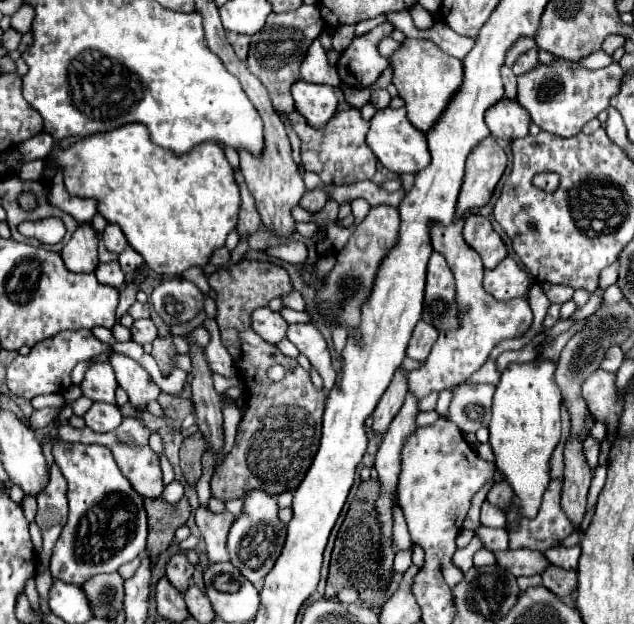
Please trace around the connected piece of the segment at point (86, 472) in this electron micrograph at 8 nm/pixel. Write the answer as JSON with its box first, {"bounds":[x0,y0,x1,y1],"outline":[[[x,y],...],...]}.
{"bounds":[51,444,147,586],"outline":[[[53,444],[55,464],[61,468],[61,474],[67,480],[67,500],[69,500],[69,518],[55,544],[51,556],[51,574],[63,582],[81,586],[87,578],[101,572],[115,572],[121,564],[139,556],[147,546],[147,516],[143,508],[143,498],[133,490],[131,482],[121,474],[111,450],[105,446],[93,444]]]}

